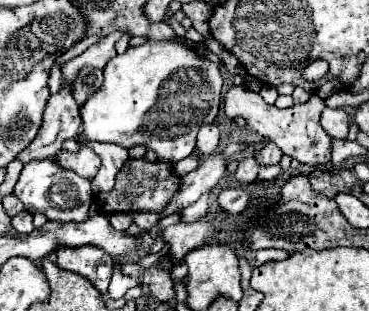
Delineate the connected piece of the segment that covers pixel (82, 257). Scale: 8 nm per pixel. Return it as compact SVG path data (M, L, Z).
M97 246L59 248L57 266L79 276L85 276L101 294L107 294L107 286L113 272L113 258Z

